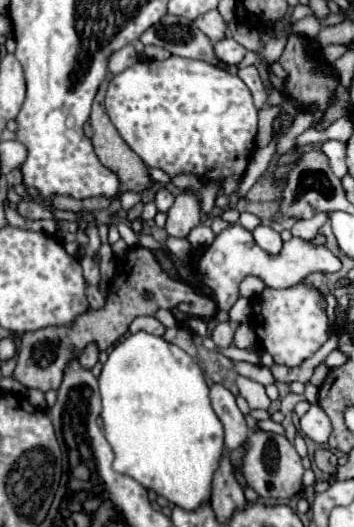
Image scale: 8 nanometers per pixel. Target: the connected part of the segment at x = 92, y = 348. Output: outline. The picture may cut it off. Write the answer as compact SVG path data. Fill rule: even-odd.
M88 345L86 351L78 357L78 363L84 369L92 369L98 363L98 347L96 345Z

